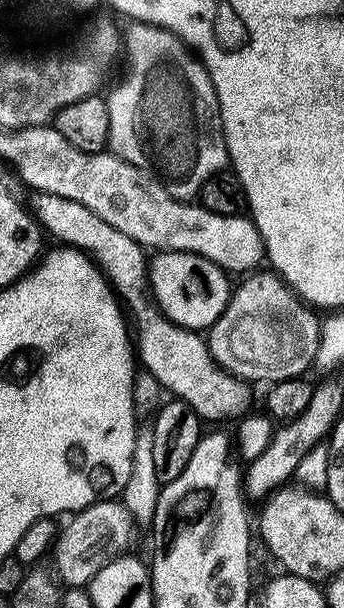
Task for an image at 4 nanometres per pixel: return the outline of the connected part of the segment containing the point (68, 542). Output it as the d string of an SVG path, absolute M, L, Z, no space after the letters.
M104 497L89 507L75 512L68 524L59 528L55 544L50 552L54 574L65 588L87 588L88 582L110 561L125 554L136 535L138 520L124 505L112 497Z

